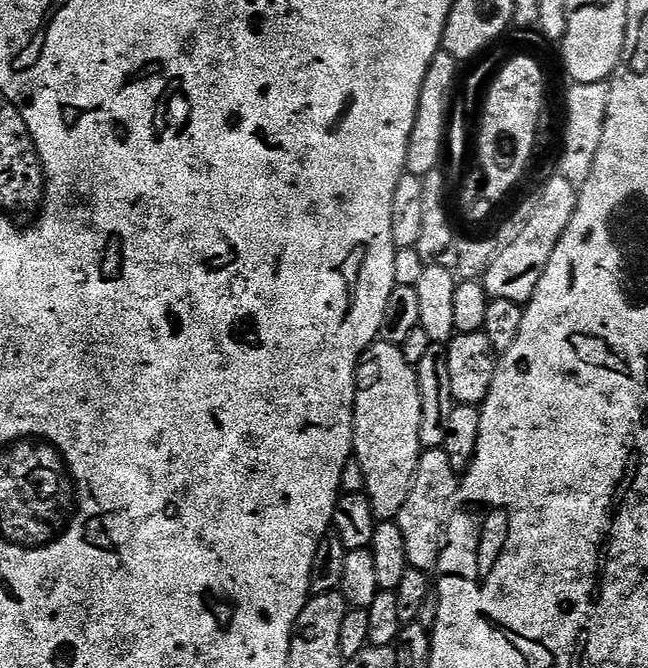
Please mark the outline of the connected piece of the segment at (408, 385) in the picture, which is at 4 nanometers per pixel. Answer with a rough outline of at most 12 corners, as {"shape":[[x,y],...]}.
{"shape":[[403,347],[356,373],[354,460],[392,522],[420,461],[422,398]]}

